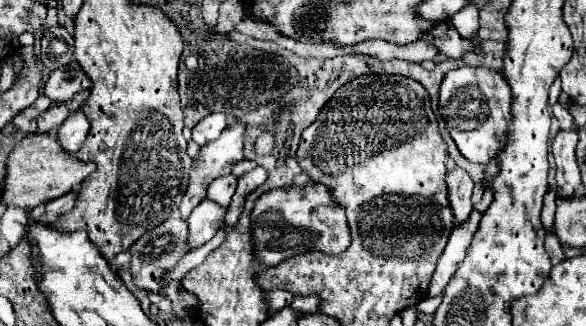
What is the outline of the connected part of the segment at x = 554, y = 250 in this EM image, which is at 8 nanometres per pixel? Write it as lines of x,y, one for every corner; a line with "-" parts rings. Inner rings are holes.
547,233
545,249
547,249
547,253
549,253
549,257
551,257
551,263
553,263
553,265
557,265
557,263
561,263
561,261
565,259
563,249
561,249
561,245
559,245
559,241
557,241
557,237
555,237
555,233

